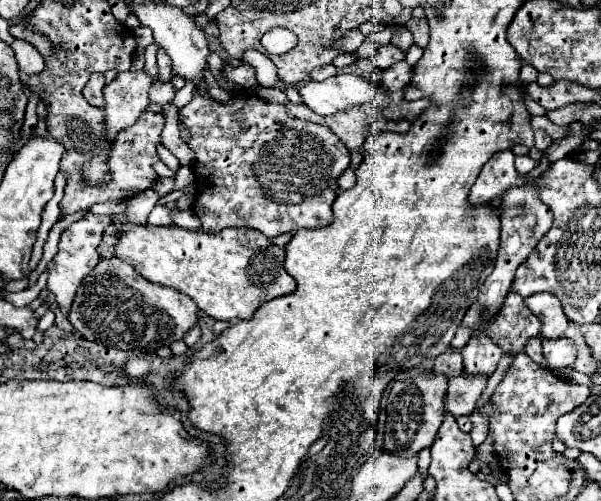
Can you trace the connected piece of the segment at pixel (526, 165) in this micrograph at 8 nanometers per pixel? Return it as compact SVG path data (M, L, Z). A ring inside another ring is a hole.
M516 155L516 169L520 171L520 173L532 173L538 165L542 163L542 159L532 159L530 155Z

